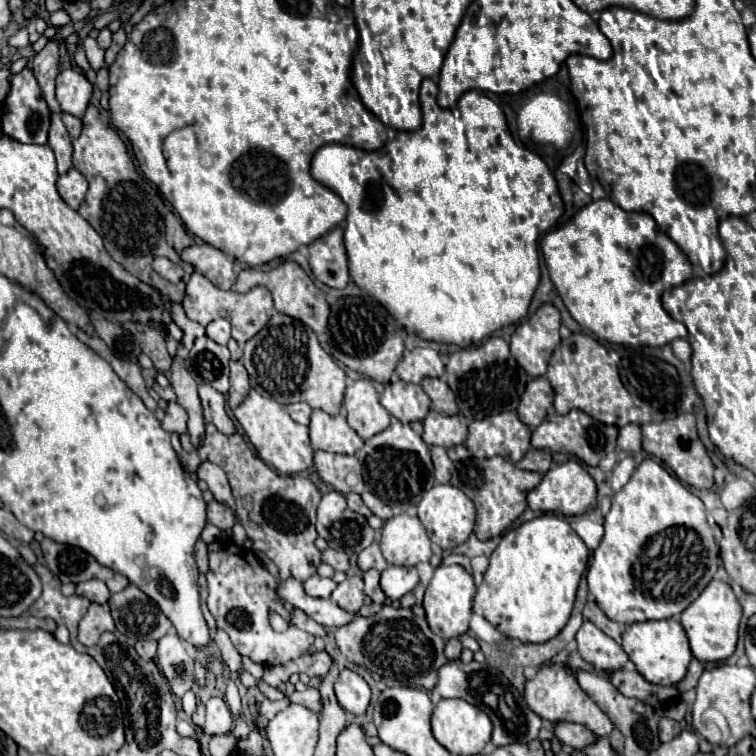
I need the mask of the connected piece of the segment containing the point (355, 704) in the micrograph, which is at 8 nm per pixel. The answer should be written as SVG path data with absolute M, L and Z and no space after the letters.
M343 669L335 683L335 695L345 711L353 715L365 715L371 699L371 689L361 675L357 675L355 671Z

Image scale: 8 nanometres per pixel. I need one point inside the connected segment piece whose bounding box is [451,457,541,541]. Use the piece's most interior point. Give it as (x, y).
(498, 490)

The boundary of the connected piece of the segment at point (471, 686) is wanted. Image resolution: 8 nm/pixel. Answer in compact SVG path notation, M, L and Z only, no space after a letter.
M459 659L449 661L439 671L439 683L435 687L435 693L439 693L441 697L465 699L465 701L473 703L475 707L479 707L481 711L485 711L493 723L491 741L495 747L503 747L503 745L511 745L511 743L529 743L529 741L537 739L537 733L543 725L541 717L535 715L527 707L523 695L495 667L491 667L487 663L465 665Z

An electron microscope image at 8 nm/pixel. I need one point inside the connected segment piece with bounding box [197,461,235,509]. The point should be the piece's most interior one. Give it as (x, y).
(213, 475)

